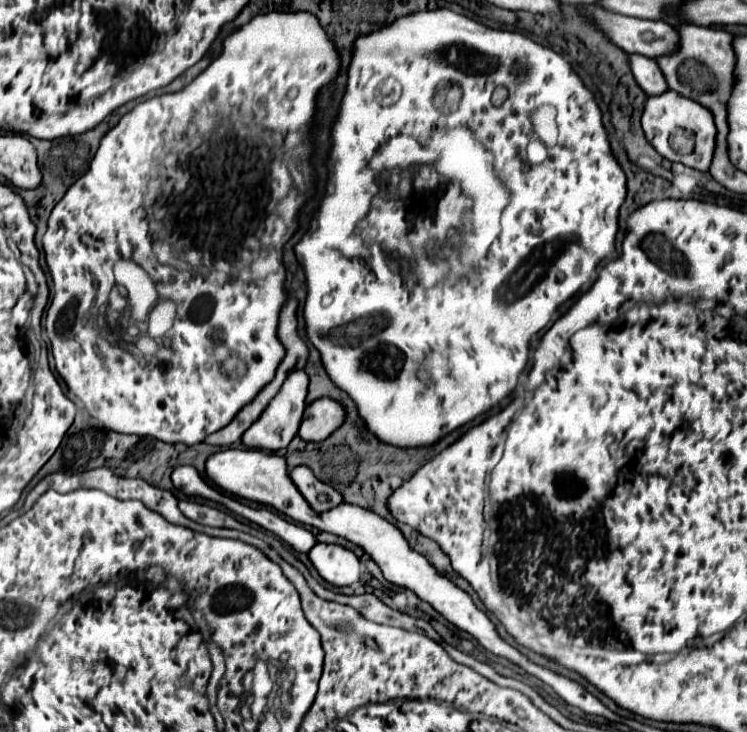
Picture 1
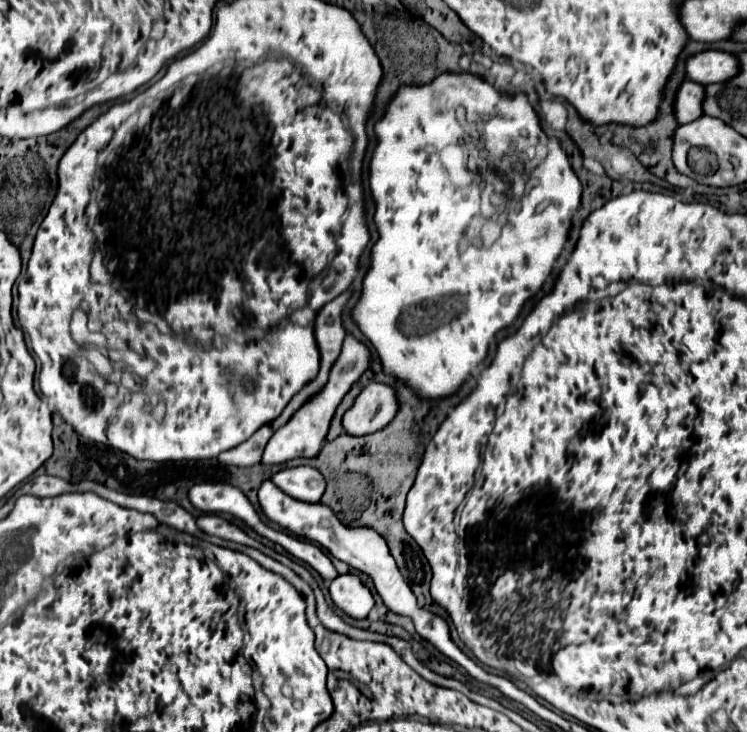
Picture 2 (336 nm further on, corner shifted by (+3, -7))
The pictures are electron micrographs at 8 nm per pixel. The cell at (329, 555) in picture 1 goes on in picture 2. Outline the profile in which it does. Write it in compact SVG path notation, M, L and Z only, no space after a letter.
M344 573L332 579L328 591L334 605L354 619L366 617L370 609L374 607L374 599L368 587L364 587L362 581L354 573Z

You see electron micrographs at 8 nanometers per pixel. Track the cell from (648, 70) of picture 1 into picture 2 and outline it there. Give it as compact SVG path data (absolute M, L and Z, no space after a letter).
M688 79L682 81L674 99L674 115L680 125L690 123L692 119L698 119L702 115L700 99L704 99L704 87Z

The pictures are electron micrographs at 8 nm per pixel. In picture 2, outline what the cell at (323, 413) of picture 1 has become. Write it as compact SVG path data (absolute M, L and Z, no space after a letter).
M382 383L366 385L354 405L344 413L342 427L348 435L368 435L386 427L398 411L396 393Z

